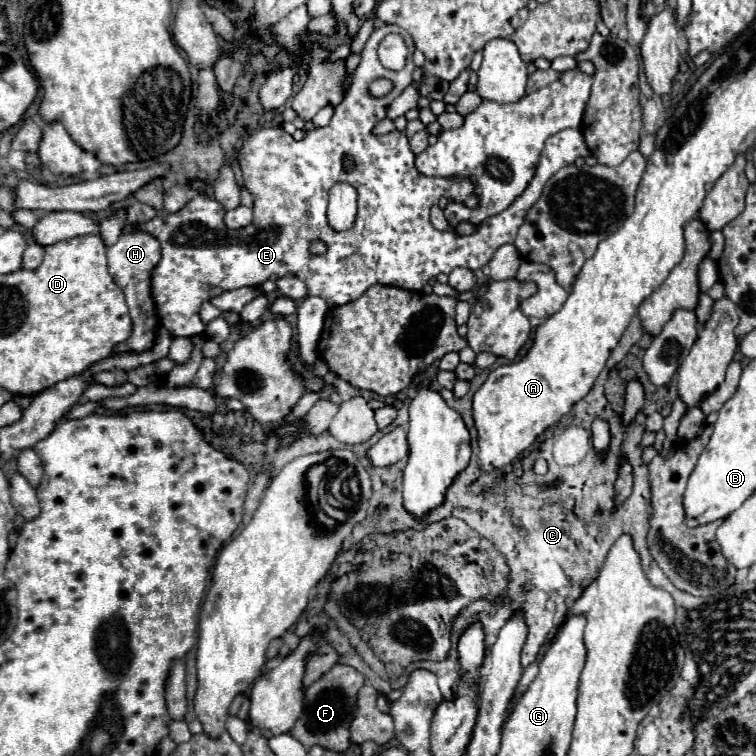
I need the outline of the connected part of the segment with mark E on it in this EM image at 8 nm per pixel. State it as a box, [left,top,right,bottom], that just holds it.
[140,24,590,336]

